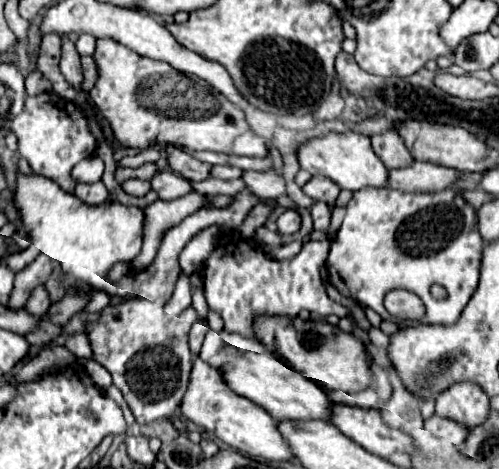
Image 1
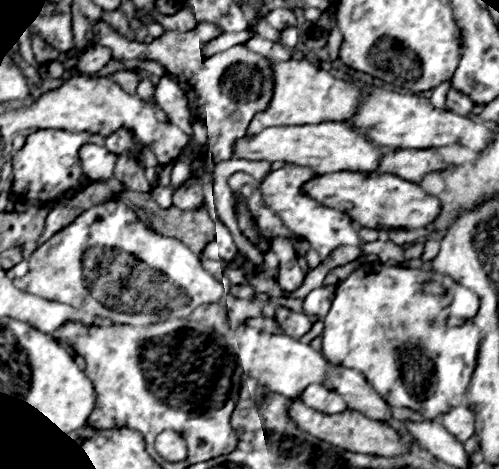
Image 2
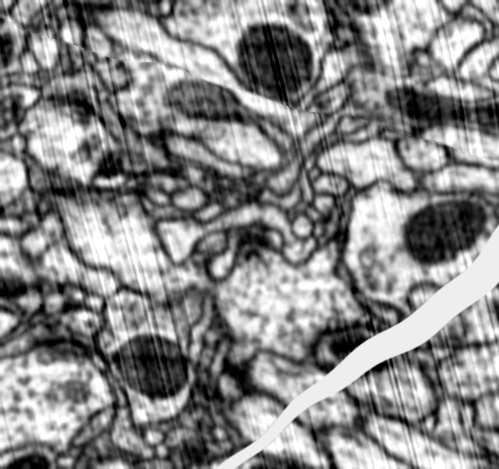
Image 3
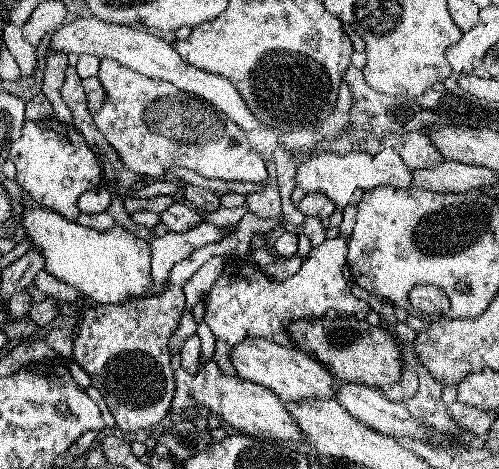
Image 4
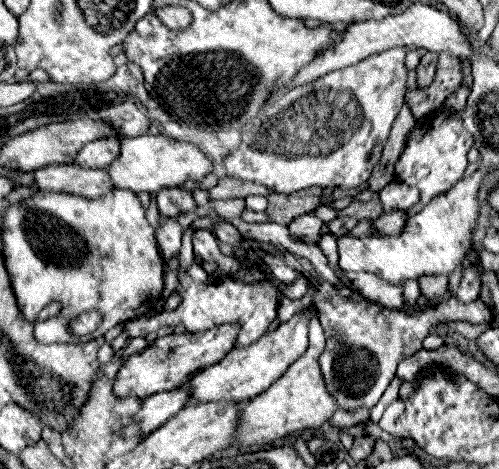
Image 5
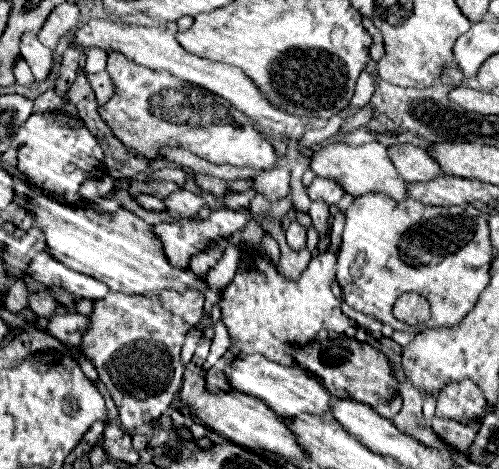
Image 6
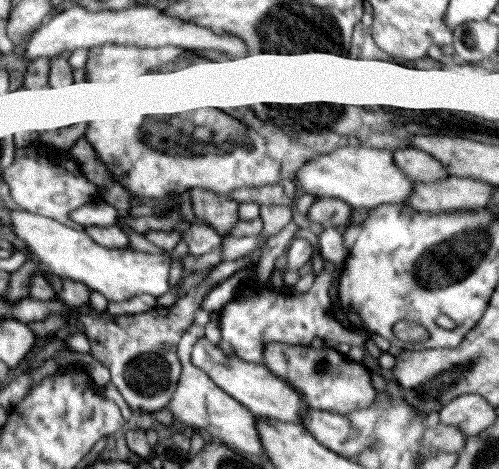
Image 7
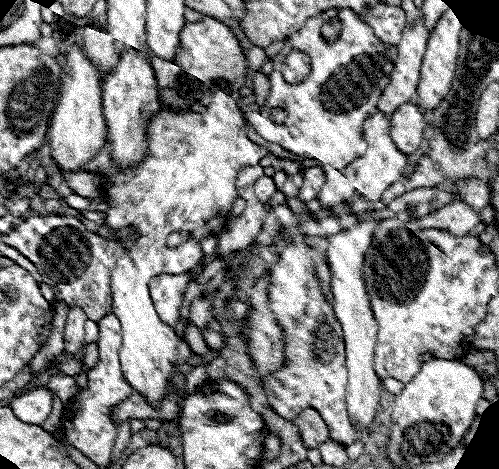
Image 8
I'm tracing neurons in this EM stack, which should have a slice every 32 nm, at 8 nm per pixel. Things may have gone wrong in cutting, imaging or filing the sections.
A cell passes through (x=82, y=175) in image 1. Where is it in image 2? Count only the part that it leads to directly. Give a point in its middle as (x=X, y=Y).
(x=98, y=163)

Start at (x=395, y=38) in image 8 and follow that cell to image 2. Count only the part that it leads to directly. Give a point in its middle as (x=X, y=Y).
(x=460, y=422)

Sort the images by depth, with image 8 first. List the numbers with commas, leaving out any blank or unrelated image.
8, 3, 6, 4, 1, 7, 5, 2

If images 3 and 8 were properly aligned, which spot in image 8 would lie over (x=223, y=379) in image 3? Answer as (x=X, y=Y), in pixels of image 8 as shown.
(x=92, y=194)

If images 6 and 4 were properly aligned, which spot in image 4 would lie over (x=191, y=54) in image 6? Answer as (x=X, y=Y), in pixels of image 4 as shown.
(x=189, y=64)

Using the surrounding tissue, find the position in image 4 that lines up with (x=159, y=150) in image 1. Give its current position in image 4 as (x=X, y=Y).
(x=170, y=182)

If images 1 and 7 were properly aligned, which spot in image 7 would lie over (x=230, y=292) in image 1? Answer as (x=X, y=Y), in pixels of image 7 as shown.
(x=244, y=330)

